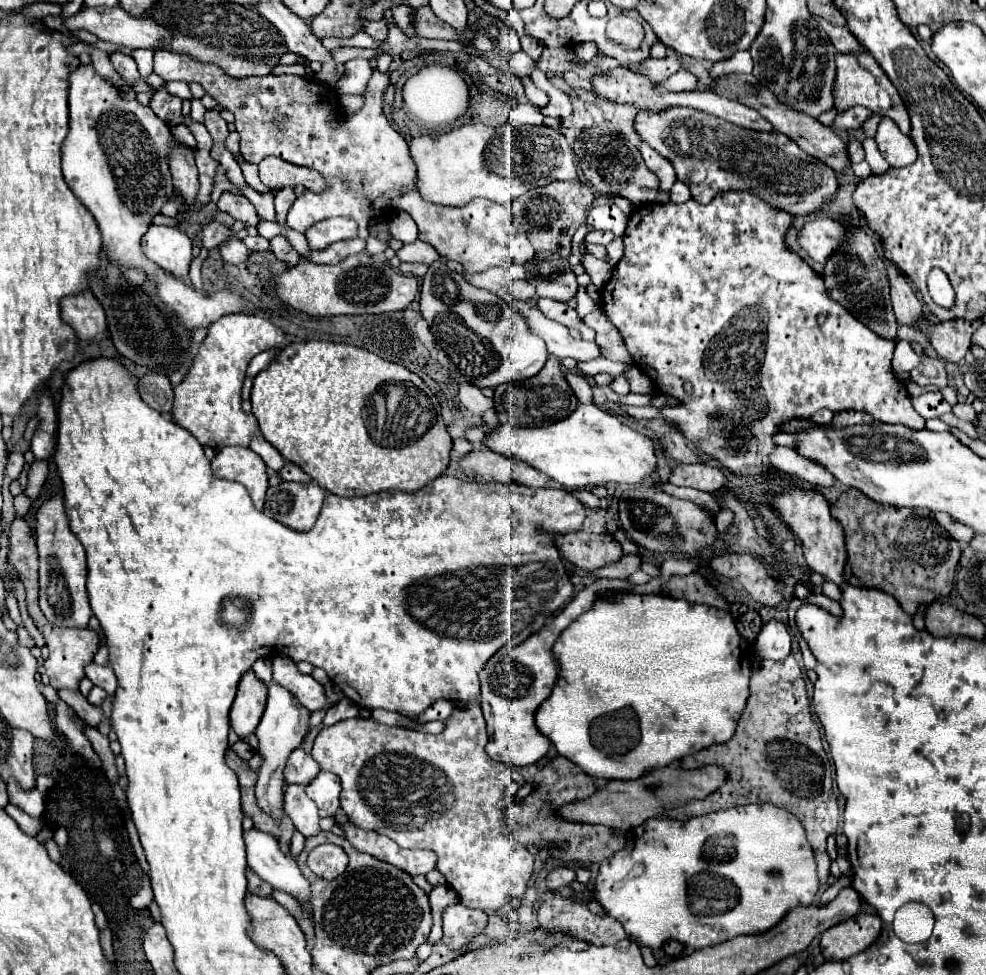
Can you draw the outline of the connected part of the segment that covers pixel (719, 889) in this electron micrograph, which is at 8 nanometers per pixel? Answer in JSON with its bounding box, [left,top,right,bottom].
[595,804,819,950]

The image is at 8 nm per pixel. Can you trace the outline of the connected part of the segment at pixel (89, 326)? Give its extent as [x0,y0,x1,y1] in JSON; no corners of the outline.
[61,290,107,342]

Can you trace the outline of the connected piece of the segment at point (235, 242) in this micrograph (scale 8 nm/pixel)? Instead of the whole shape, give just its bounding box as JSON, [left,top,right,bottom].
[219,238,249,264]

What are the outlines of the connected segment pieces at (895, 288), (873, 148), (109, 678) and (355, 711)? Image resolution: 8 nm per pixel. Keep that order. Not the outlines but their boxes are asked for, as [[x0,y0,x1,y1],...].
[[887,262,921,326],[862,138,890,175],[85,662,117,696],[323,698,359,726]]

